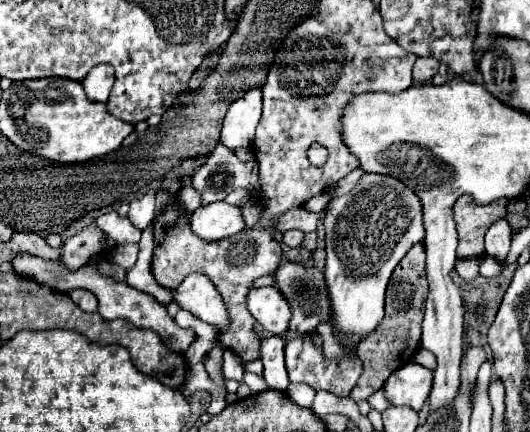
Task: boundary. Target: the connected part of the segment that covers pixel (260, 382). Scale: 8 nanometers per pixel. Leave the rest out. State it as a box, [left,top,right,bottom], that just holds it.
[244,372,268,394]

